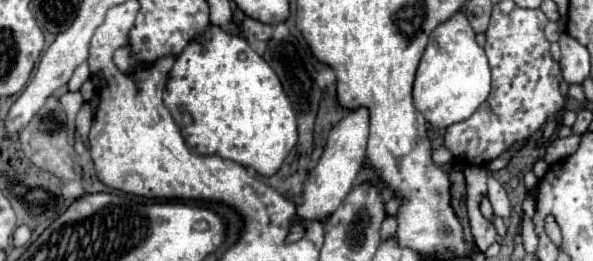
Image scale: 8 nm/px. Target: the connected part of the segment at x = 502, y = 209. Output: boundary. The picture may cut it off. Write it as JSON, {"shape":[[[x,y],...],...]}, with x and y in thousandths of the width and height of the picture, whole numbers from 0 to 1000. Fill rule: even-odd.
{"shape":[[[825,678],[825,770],[831,785],[835,824],[841,824],[841,831],[848,831],[855,847],[858,816],[862,816],[862,785],[858,785],[852,724],[831,678]]]}

